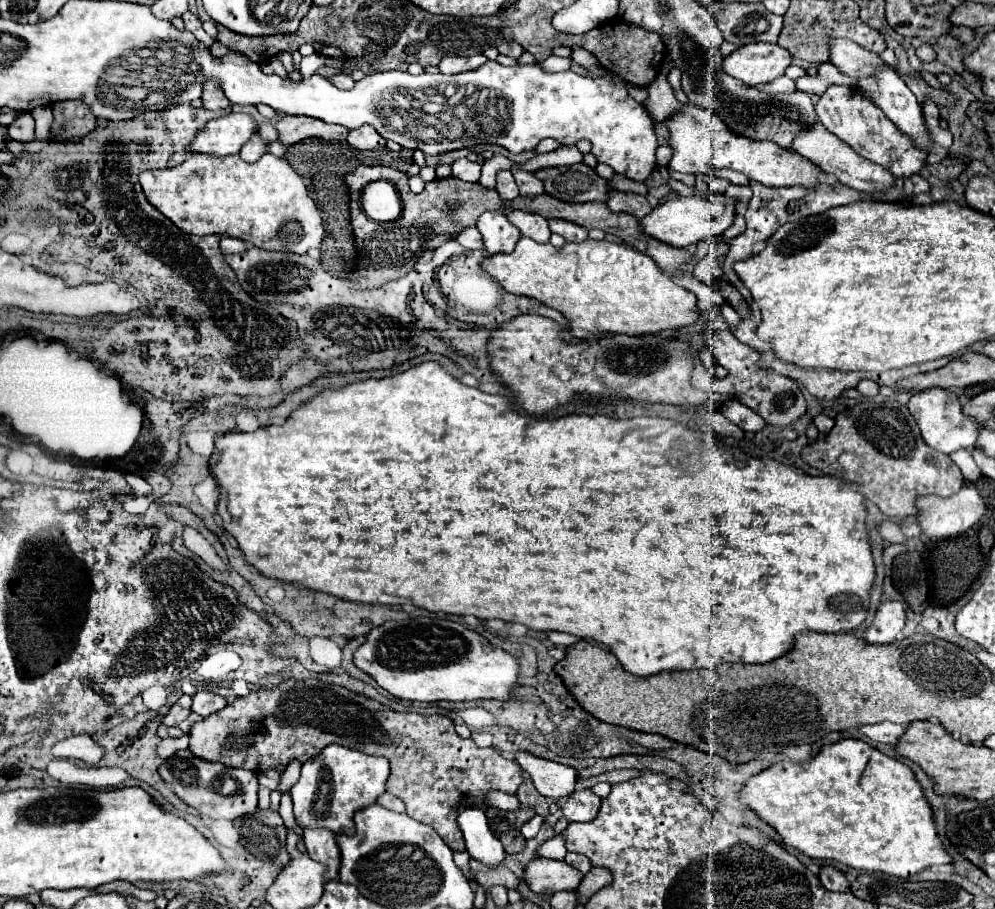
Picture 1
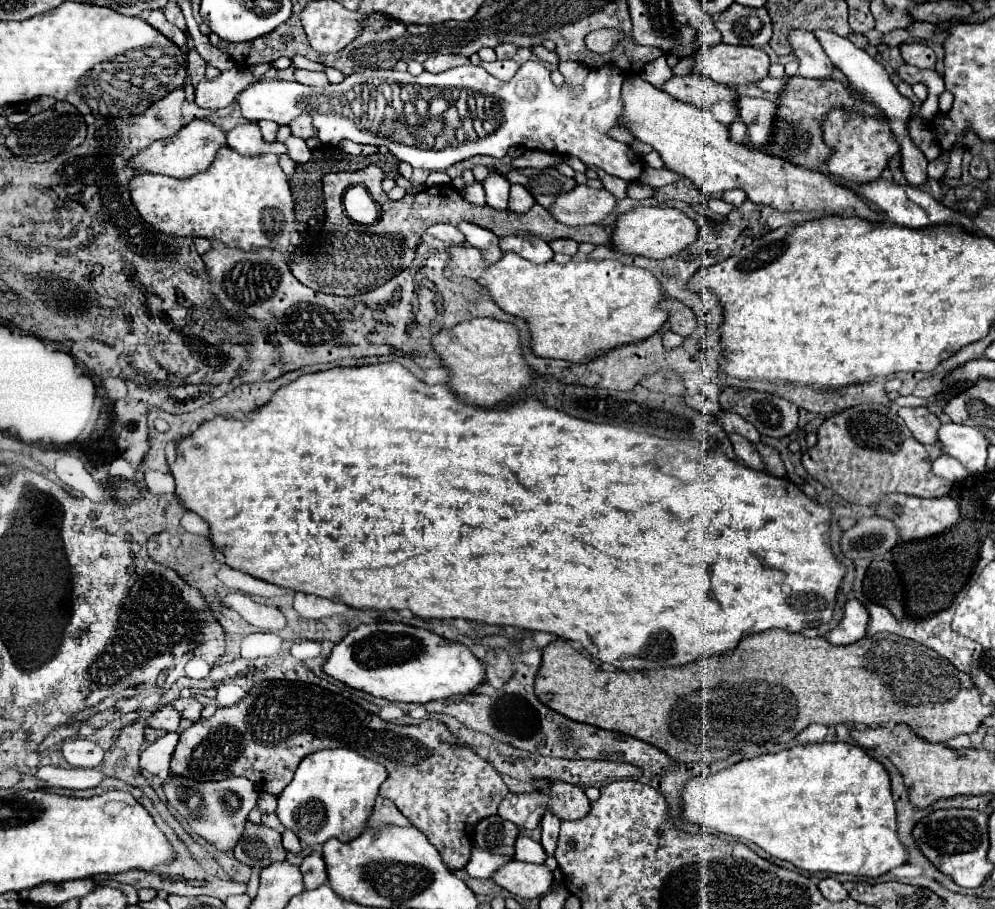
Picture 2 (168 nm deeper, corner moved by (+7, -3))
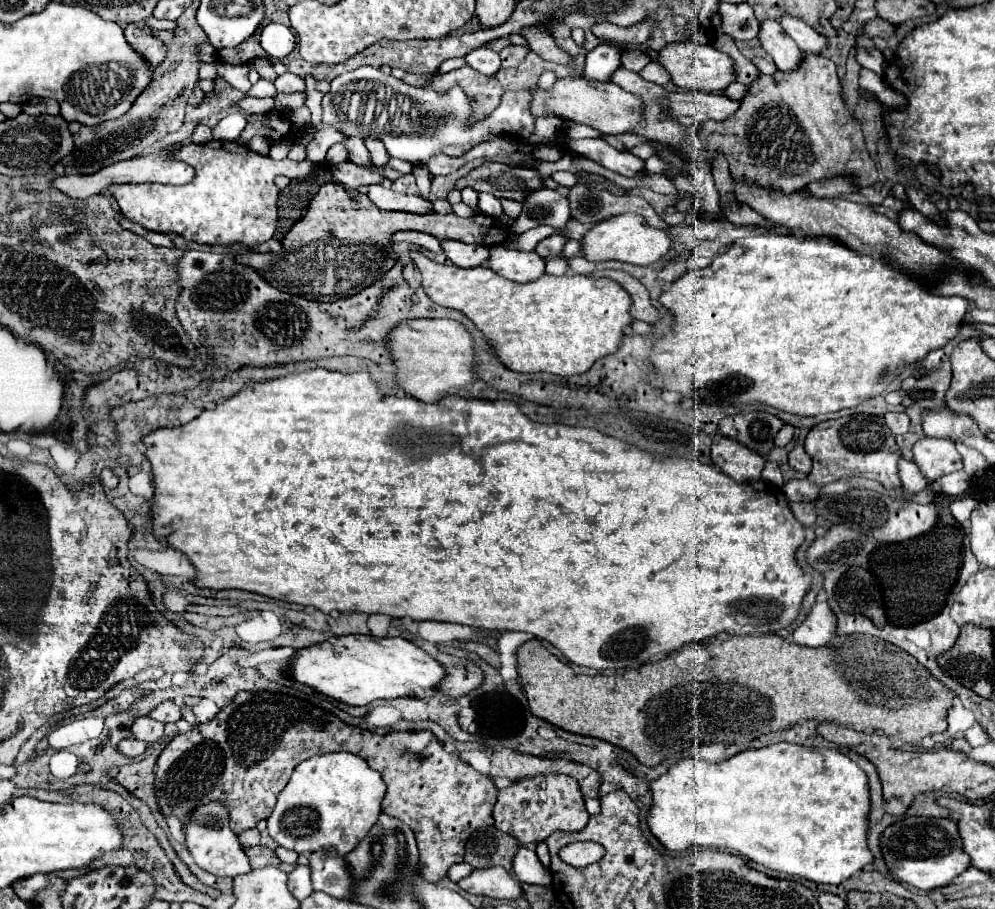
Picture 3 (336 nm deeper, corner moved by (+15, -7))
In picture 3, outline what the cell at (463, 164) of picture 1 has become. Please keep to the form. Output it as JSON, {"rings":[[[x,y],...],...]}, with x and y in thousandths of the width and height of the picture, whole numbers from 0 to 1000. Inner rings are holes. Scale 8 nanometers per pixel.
{"rings":[[[482,212],[482,217],[480,217],[480,228],[482,228],[482,232],[488,234],[488,237],[496,237],[496,239],[503,239],[503,237],[505,237],[503,219],[501,219],[501,217],[494,217],[492,212]]]}

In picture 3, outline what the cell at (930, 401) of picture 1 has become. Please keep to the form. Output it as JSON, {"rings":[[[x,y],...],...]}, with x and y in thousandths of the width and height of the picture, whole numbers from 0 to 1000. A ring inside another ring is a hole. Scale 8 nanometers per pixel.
{"rings":[[[890,454],[888,461],[898,479],[909,479],[915,474],[915,459],[911,454]]]}

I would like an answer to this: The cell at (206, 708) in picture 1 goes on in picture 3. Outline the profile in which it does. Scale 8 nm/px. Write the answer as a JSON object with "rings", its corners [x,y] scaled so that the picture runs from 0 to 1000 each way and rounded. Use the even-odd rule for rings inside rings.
{"rings":[[[165,771],[157,780],[151,782],[151,789],[161,793],[161,795],[177,795],[177,793],[183,791],[183,784],[181,784],[181,778],[175,771]]]}

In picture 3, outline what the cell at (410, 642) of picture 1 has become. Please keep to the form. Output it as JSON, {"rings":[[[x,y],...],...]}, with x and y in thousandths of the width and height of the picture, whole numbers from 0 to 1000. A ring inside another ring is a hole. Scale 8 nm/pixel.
{"rings":[[[376,699],[334,701],[326,707],[306,712],[297,718],[291,740],[297,749],[350,776],[370,776],[378,769],[390,771],[400,767],[418,767],[418,760],[438,758],[448,745],[446,732],[414,705]]]}

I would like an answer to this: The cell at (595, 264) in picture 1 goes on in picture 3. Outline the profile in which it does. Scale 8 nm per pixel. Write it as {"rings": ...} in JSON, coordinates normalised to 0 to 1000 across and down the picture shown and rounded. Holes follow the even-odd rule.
{"rings":[[[414,276],[414,287],[424,303],[430,327],[444,338],[468,344],[488,369],[501,395],[521,410],[589,410],[601,395],[623,384],[625,371],[637,353],[631,320],[611,305],[557,305],[547,300],[535,311],[515,311],[492,294],[464,296],[458,292],[442,292],[424,276]]]}

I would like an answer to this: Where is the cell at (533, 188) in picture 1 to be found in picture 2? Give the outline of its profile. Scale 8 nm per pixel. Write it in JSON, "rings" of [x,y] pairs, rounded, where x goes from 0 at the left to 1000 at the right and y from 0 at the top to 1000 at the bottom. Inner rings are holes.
{"rings":[[[515,204],[513,206],[511,230],[515,230],[517,234],[529,234],[529,232],[535,230],[535,226],[537,226],[537,219],[527,206],[523,206],[523,204]]]}

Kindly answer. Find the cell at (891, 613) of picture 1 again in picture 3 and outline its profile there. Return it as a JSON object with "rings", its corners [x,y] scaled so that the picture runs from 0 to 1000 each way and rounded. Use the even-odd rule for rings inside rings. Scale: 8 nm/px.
{"rings":[[[820,663],[816,668],[816,674],[810,679],[810,683],[798,694],[796,703],[802,710],[810,710],[810,712],[828,712],[832,710],[832,705],[840,699],[840,690],[842,690],[842,681],[840,677],[834,672],[832,663]]]}

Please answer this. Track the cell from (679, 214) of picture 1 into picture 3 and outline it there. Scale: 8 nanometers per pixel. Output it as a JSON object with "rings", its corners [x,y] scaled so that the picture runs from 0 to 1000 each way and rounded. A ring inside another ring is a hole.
{"rings":[[[625,234],[597,248],[585,263],[585,278],[591,287],[619,285],[635,292],[655,292],[671,278],[673,270],[675,270],[673,259],[667,252],[653,250],[651,245],[647,245],[647,241],[643,241],[643,237]]]}

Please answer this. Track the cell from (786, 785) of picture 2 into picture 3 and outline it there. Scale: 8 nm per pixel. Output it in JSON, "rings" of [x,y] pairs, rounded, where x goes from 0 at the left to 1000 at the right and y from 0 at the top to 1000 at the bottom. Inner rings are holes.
{"rings":[[[780,817],[740,828],[726,839],[710,839],[702,833],[685,835],[669,853],[655,859],[653,868],[655,890],[651,910],[673,936],[689,936],[697,930],[732,934],[772,956],[820,971],[846,971],[878,947],[870,923],[872,855],[862,839],[840,824]]]}

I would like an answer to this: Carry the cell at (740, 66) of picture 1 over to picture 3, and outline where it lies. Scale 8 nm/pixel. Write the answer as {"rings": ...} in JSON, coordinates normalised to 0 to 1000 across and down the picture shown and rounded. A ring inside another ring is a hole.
{"rings":[[[675,47],[663,56],[663,72],[675,83],[675,91],[687,98],[726,102],[734,91],[740,89],[740,69],[734,61],[718,54],[716,50],[702,47]]]}

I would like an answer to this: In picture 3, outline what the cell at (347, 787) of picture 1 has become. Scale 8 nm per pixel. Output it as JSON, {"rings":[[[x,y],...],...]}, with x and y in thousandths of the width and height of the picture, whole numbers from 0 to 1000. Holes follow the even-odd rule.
{"rings":[[[326,828],[304,837],[279,883],[269,899],[271,921],[297,938],[314,938],[324,932],[336,932],[340,941],[350,941],[362,923],[380,903],[386,879],[386,859],[382,850],[370,844],[366,835],[354,828]]]}

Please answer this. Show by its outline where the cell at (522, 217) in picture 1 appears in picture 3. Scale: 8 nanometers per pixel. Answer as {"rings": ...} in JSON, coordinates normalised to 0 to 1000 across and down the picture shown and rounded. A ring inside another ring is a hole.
{"rings":[[[503,270],[492,274],[492,294],[503,303],[507,303],[509,307],[521,311],[531,311],[541,307],[547,300],[547,292],[549,292],[547,285],[537,276],[525,278],[525,276],[507,274]]]}

